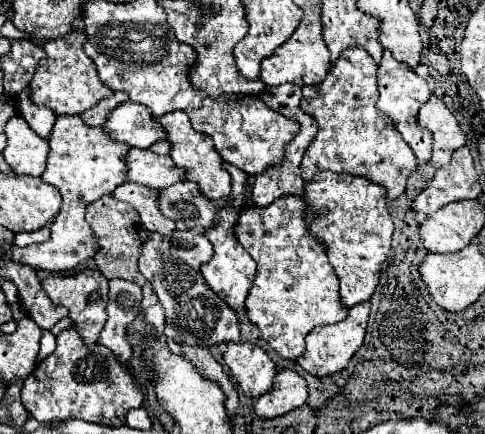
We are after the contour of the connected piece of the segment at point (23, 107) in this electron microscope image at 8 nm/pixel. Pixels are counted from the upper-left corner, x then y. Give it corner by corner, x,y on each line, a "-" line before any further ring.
24,90
18,94
18,110
20,116
28,122
28,126
40,136
40,138
48,138
52,132
52,126
56,122
56,116
50,108
42,108
42,106
34,106
30,100
30,90

